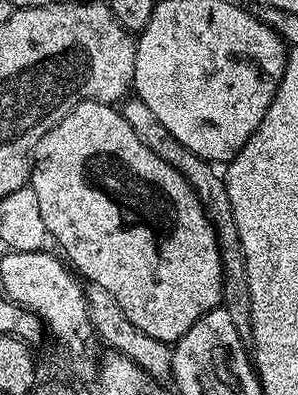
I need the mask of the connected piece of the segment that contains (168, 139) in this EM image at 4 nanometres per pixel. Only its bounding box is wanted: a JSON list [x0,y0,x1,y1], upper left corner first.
[121,97,254,348]

